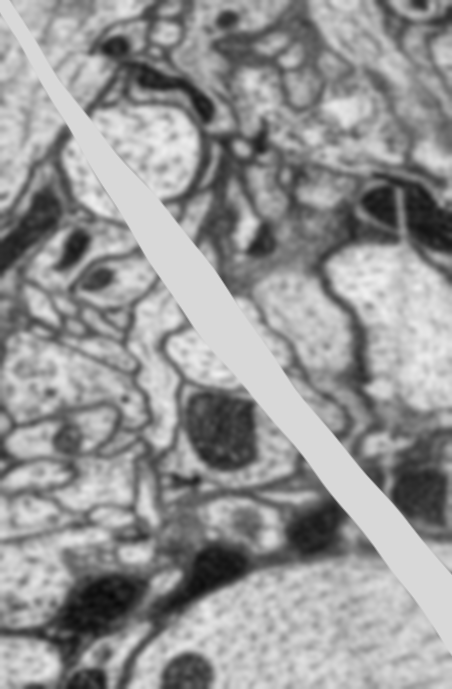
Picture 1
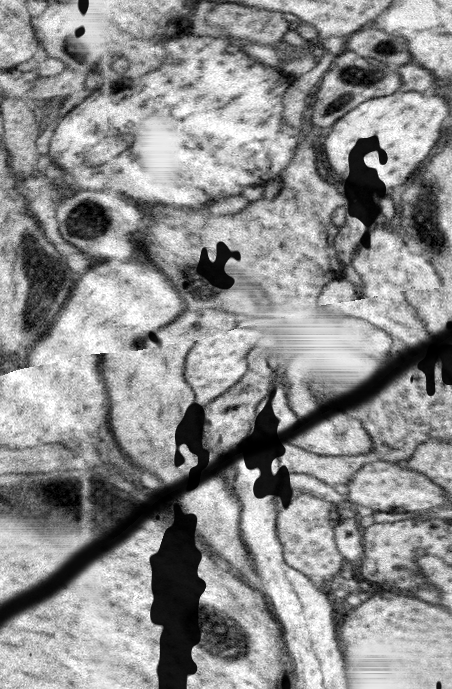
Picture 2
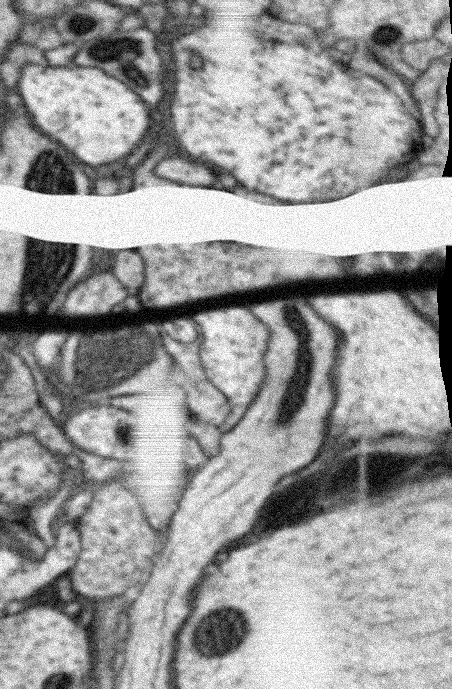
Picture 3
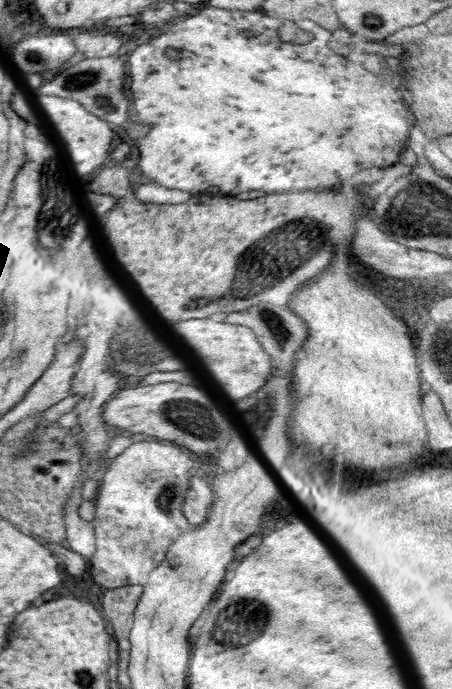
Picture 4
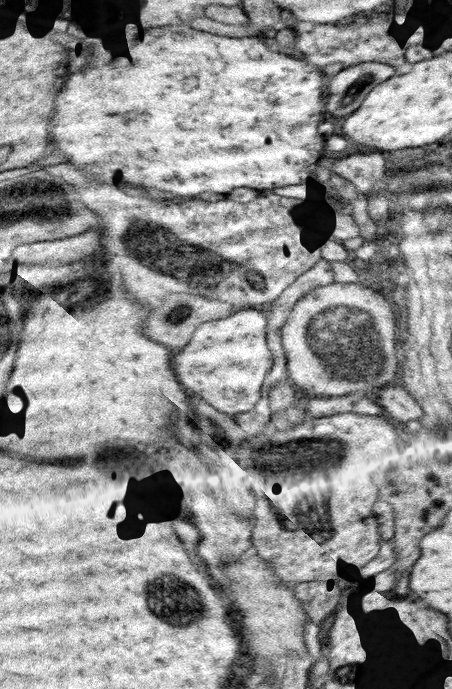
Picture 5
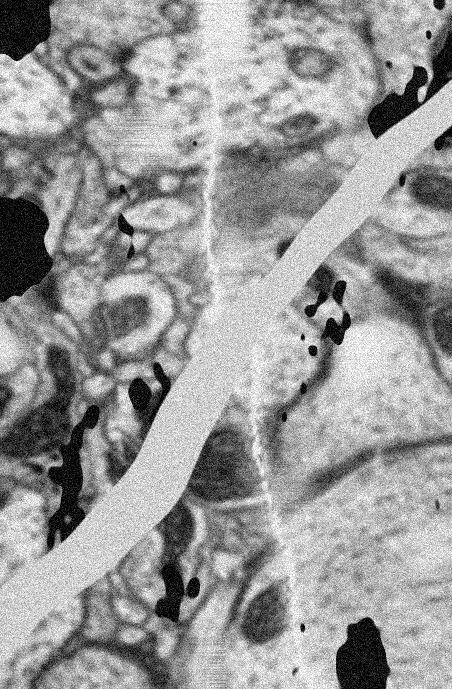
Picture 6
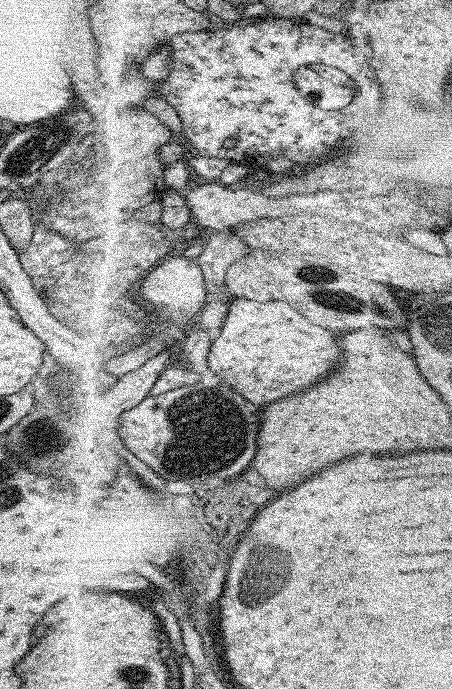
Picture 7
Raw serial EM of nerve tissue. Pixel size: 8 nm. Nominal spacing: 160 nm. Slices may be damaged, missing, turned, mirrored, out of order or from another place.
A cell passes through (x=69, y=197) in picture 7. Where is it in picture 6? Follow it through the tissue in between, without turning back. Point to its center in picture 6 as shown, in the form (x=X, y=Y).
(x=83, y=233)

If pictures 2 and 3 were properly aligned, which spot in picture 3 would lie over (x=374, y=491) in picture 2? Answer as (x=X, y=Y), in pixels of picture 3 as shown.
(x=45, y=490)

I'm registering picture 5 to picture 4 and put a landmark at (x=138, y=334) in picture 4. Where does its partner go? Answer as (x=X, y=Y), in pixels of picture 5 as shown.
(x=383, y=356)

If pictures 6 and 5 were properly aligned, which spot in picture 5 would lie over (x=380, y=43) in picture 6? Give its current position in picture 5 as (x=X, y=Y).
(x=61, y=82)

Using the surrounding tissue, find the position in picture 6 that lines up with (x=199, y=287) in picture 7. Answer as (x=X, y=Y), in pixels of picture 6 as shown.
(x=169, y=288)

